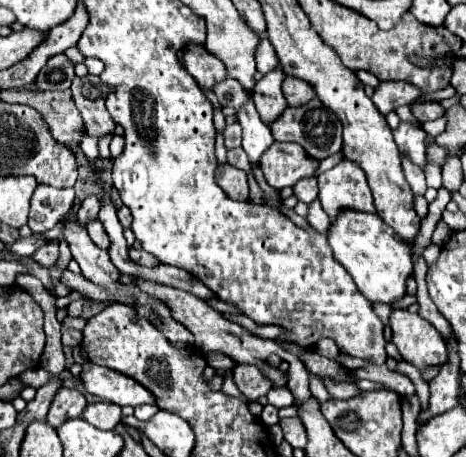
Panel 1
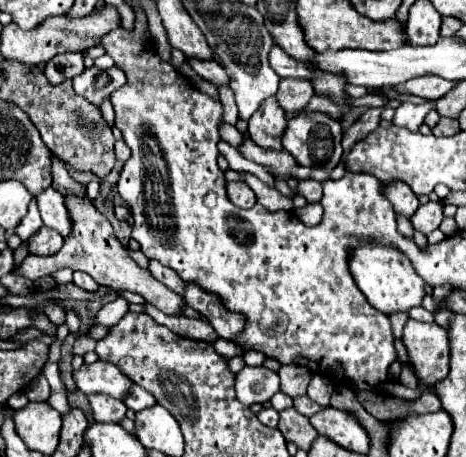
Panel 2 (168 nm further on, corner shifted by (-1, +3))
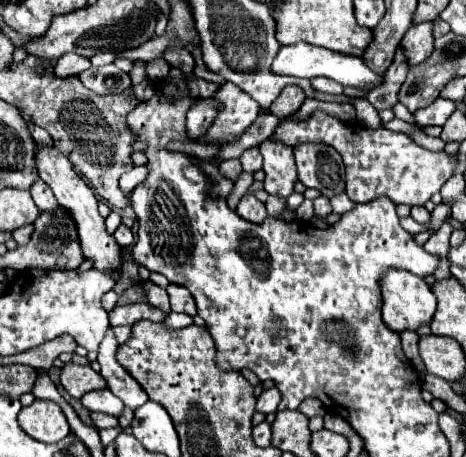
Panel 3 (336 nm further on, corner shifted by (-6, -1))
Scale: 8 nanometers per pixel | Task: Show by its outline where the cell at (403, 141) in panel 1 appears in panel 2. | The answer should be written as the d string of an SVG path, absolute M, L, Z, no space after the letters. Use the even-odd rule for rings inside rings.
M403 102L397 110L395 110L395 118L393 118L393 124L395 126L401 126L401 128L407 128L411 132L417 132L419 126L423 124L423 118L427 116L427 112L435 108L435 102L429 102L429 104L411 104L411 102Z

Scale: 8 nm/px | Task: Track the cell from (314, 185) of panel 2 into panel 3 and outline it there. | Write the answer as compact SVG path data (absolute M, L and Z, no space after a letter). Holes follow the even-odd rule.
M318 196L314 200L314 214L320 216L320 218L326 218L328 214L332 214L332 206L330 206L330 200L326 200L324 196Z

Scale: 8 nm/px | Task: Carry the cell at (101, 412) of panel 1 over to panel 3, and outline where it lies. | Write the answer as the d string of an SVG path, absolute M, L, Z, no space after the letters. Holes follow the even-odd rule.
M94 390L94 392L88 392L80 398L80 402L88 408L88 410L94 410L94 412L104 412L104 414L112 414L112 416L120 416L124 404L120 398L116 398L110 390Z

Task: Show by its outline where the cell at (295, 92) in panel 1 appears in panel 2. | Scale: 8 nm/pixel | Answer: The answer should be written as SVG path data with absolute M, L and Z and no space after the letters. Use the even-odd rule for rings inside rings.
M283 78L279 82L279 90L275 96L277 96L279 106L285 112L297 112L297 110L303 110L313 98L313 86L307 80Z

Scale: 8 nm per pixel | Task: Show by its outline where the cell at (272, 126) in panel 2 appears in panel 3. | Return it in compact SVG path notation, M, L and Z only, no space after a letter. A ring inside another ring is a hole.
M264 140L260 144L260 152L264 156L264 190L272 196L288 198L294 192L296 184L296 164L294 154L290 146L284 146L282 142Z

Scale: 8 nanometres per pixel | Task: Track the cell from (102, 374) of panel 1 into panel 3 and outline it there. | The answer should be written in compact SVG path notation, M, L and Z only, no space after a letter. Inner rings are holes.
M72 362L64 364L60 374L60 384L74 398L82 398L86 392L106 388L104 378L98 372L94 372L90 366L78 366Z

